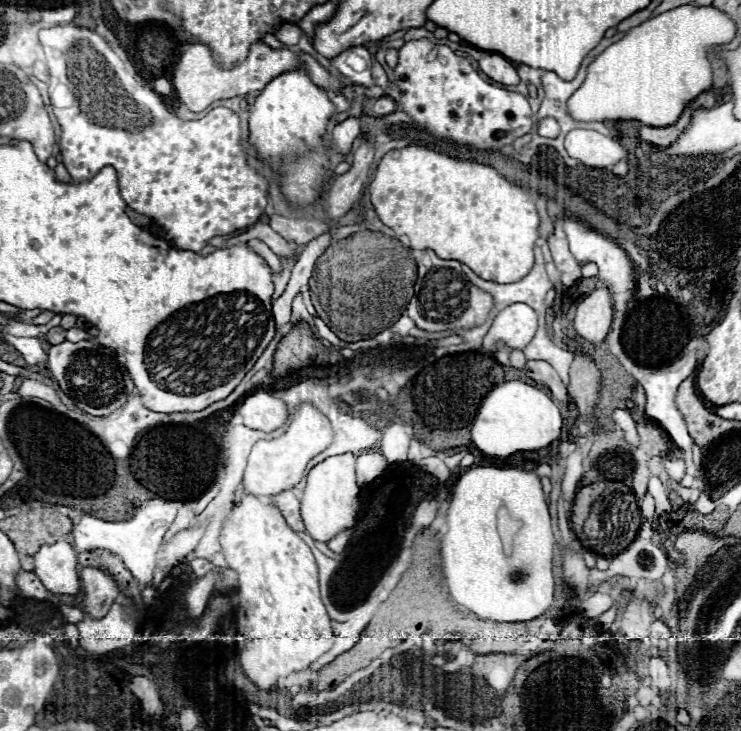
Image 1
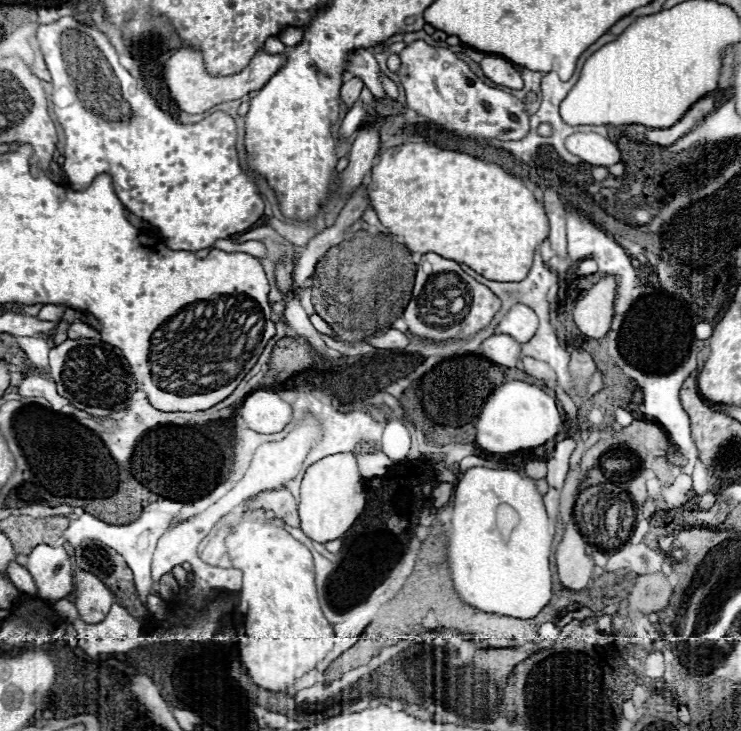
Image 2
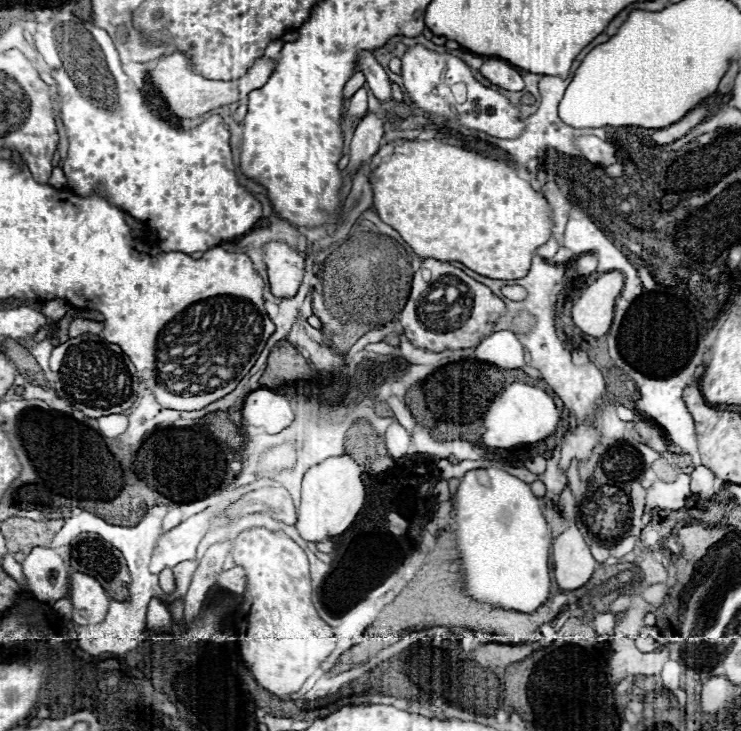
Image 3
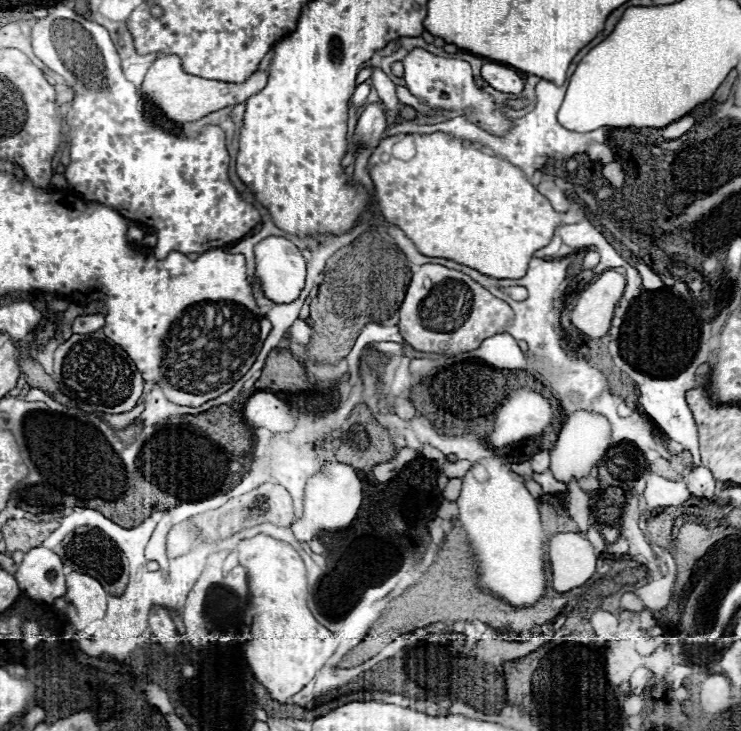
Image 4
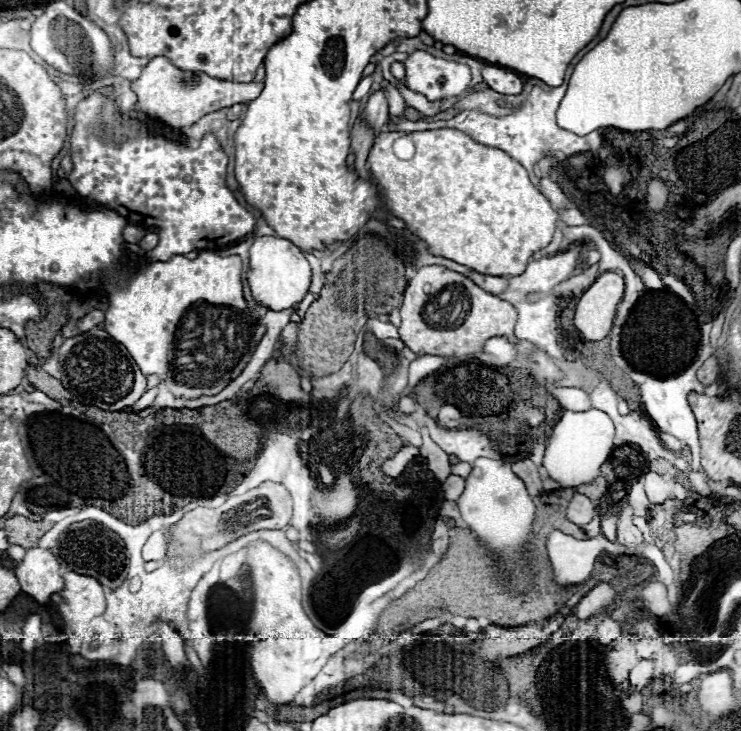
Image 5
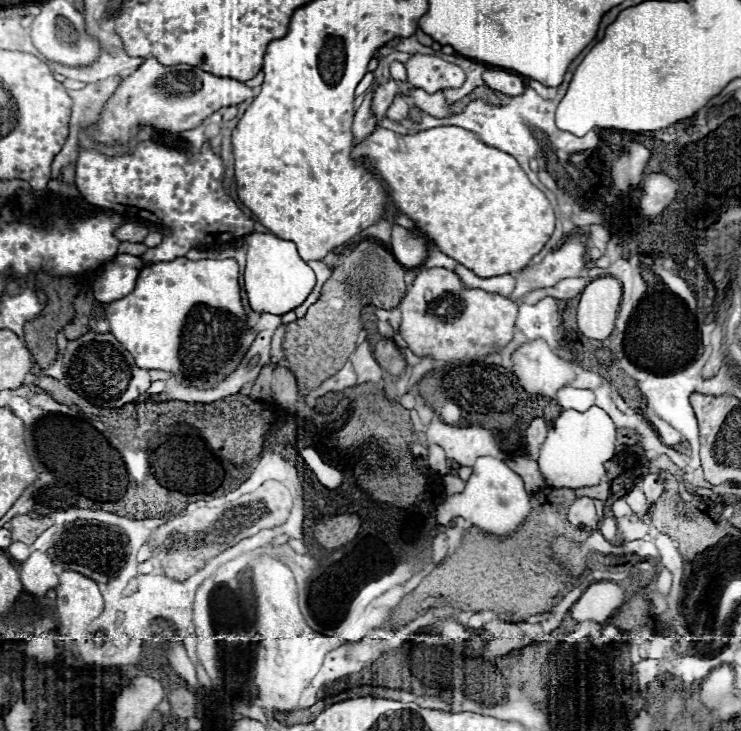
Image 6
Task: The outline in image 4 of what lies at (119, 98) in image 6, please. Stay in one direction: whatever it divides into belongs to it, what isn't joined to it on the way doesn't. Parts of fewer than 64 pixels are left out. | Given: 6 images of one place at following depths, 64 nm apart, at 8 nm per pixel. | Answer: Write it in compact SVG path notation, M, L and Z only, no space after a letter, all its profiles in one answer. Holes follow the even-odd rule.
M174 54L168 56L160 56L150 70L146 72L144 84L140 88L142 96L150 102L154 102L168 118L172 118L174 122L182 124L182 122L194 122L200 120L202 116L226 108L226 106L236 106L246 102L252 94L260 92L266 86L268 80L268 70L256 70L246 82L234 84L234 82L216 82L216 80L206 80L200 76L192 76L188 72L184 72L182 68L182 60Z

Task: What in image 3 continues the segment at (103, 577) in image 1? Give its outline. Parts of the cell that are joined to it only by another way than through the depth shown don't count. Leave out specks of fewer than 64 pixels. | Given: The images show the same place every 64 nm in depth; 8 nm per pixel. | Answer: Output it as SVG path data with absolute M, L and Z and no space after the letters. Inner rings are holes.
M74 572L70 574L70 600L74 604L72 620L80 626L90 626L104 620L112 598L98 580L82 572Z

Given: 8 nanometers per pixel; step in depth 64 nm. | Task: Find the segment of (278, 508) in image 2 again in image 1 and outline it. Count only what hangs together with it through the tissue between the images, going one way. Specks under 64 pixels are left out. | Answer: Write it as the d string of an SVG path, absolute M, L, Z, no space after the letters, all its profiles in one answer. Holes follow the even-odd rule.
M284 490L276 496L272 496L272 502L282 510L290 528L304 532L304 522L302 522L302 516L300 516L300 500L296 498L296 494L292 490Z

